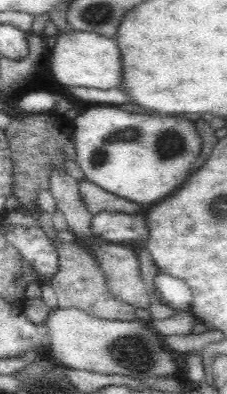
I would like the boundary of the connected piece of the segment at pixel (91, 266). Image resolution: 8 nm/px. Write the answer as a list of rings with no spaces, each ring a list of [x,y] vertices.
[[[52,241],[57,249],[59,257],[59,268],[51,277],[49,283],[57,295],[57,304],[59,309],[77,308],[85,311],[90,316],[101,318],[103,320],[134,320],[136,318],[135,307],[119,301],[111,296],[107,289],[106,280],[103,278],[103,271],[97,263],[93,253],[89,253],[87,247],[75,241],[61,241],[57,243]]]

